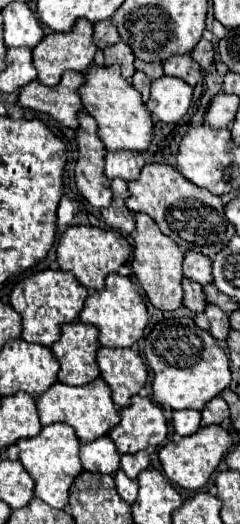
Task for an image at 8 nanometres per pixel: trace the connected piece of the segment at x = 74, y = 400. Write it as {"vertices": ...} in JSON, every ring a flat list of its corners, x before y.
{"vertices":[[102,377,94,379,92,383,78,385,78,387,56,381,46,393,36,397,36,407,38,407,42,425,52,425,58,421,68,423,70,427,74,427,80,443,90,443,102,435,106,435,120,421,120,415,110,397,110,387,106,385,106,381]]}

